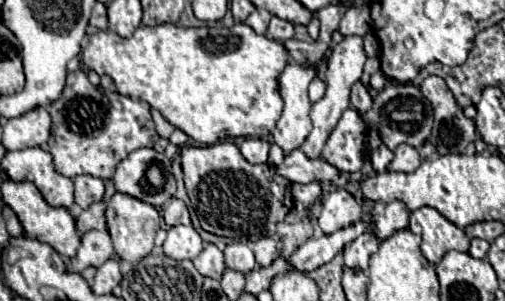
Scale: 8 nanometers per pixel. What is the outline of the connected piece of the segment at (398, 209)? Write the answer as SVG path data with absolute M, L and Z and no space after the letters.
M402 201L386 203L380 213L372 217L372 231L378 239L390 237L394 231L408 227L408 215L410 211L404 207Z

